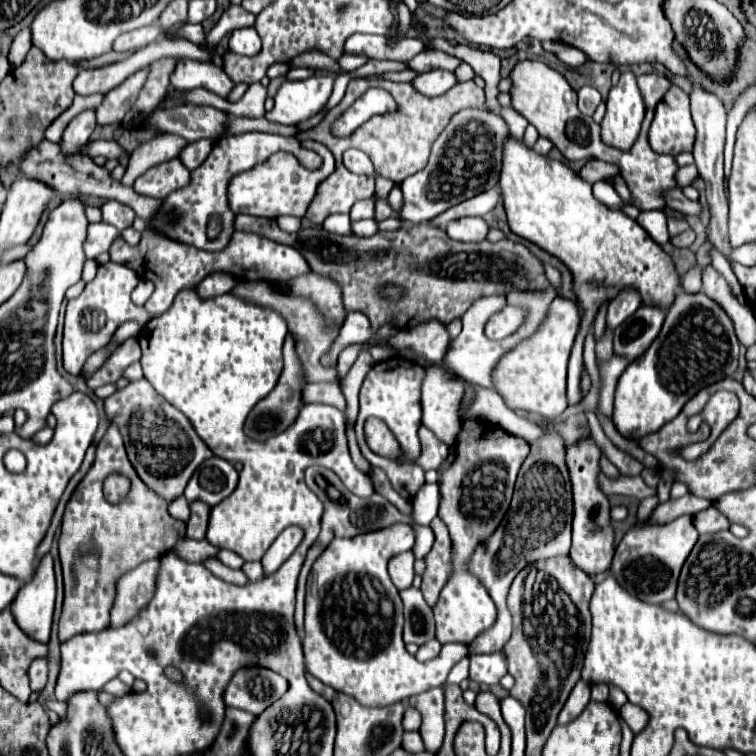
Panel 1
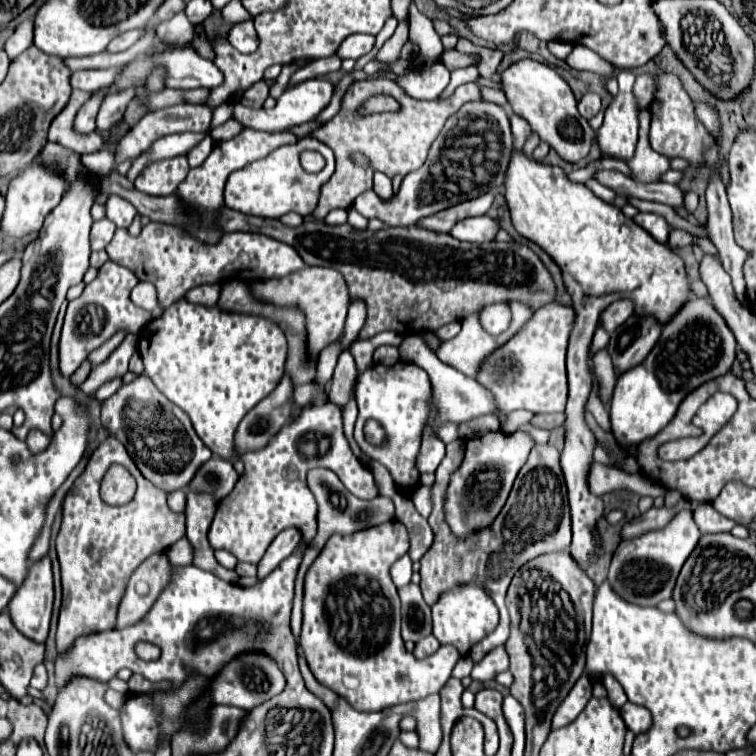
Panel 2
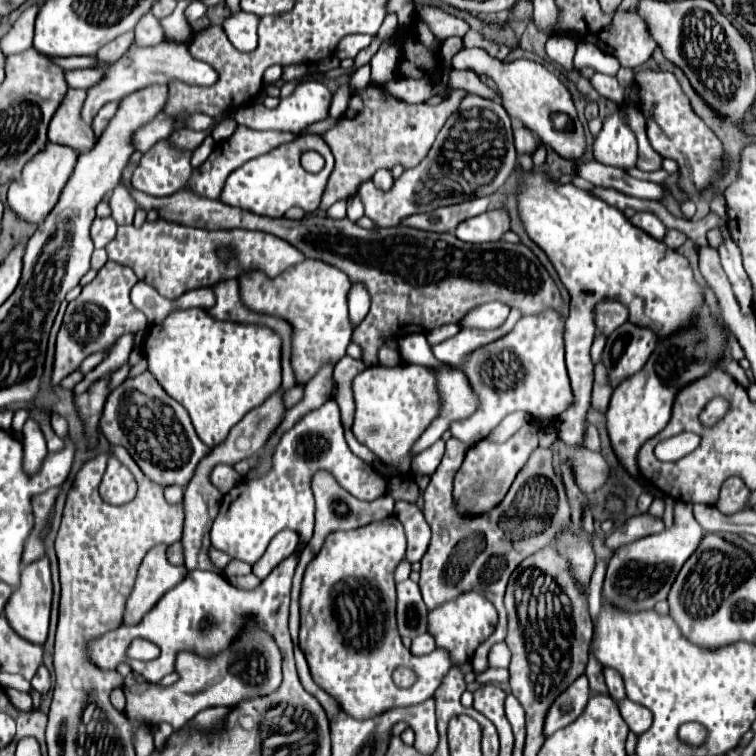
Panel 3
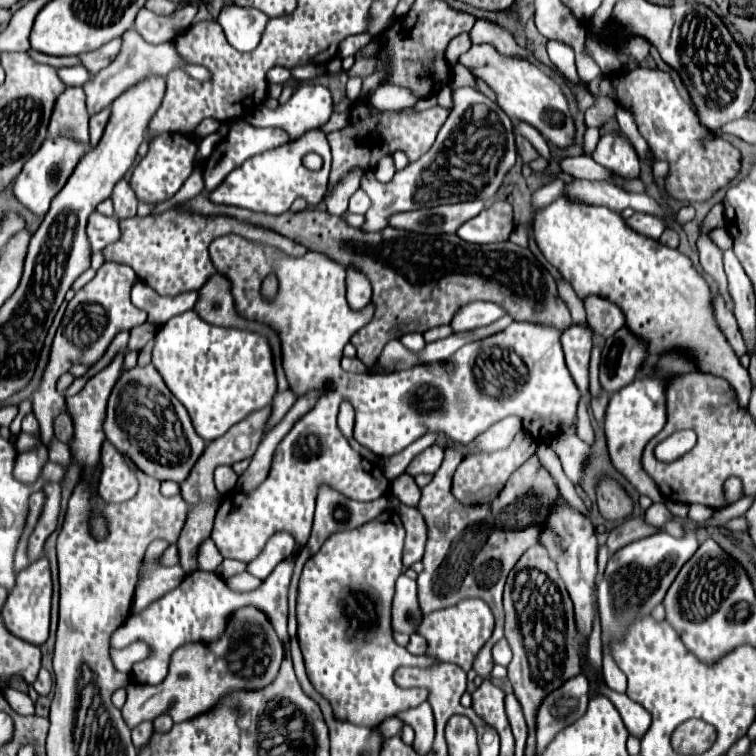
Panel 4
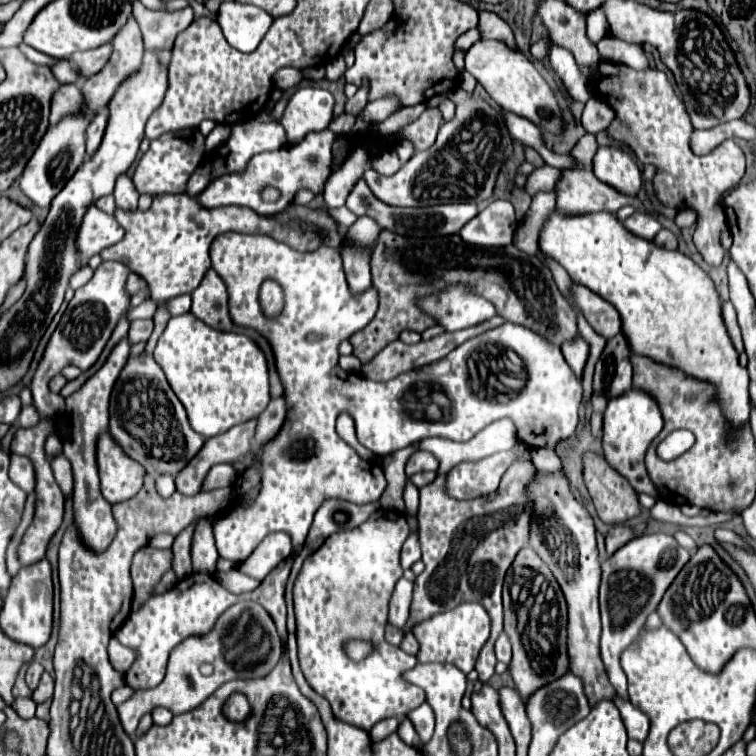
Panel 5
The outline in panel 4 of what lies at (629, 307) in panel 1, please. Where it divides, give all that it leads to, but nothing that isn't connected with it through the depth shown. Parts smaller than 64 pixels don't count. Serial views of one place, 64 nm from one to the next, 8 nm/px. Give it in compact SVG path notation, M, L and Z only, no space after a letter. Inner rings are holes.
M586 296L584 298L584 308L586 308L588 324L594 330L594 334L598 334L598 336L608 338L624 326L622 310L616 304L608 302L600 296Z

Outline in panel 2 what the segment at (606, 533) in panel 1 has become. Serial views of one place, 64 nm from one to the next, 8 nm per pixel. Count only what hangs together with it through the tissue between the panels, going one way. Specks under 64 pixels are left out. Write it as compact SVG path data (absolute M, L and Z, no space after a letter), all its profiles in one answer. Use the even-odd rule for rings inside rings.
M514 152L504 188L516 230L550 254L550 258L560 266L564 286L572 296L574 322L566 356L570 394L564 410L566 432L560 466L568 486L568 502L572 512L570 554L576 562L588 566L596 548L590 530L604 512L602 500L590 494L586 484L596 438L584 420L586 402L592 392L590 344L598 316L610 302L628 298L634 302L634 314L654 316L664 326L690 300L690 280L678 254L668 250L666 244L654 242L654 238L626 218L620 208L600 200L584 184L570 182L558 166L544 166L520 152Z

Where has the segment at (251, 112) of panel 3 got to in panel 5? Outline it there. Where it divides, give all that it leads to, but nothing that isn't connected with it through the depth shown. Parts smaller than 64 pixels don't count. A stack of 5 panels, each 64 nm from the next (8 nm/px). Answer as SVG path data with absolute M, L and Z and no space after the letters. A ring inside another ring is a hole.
M298 88L284 110L280 124L286 130L288 144L298 144L308 132L326 130L332 122L334 96L322 88Z

